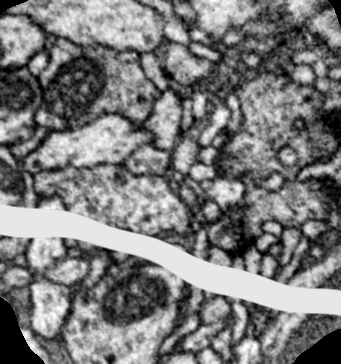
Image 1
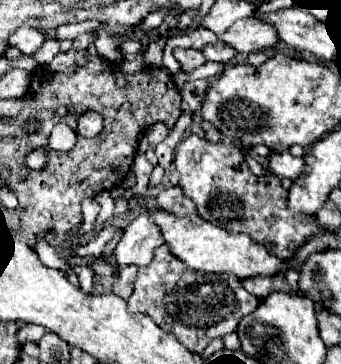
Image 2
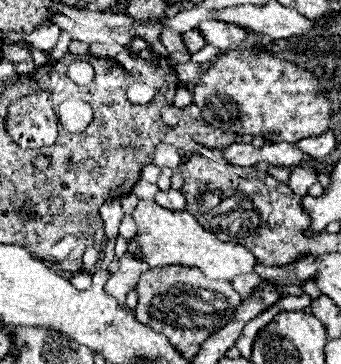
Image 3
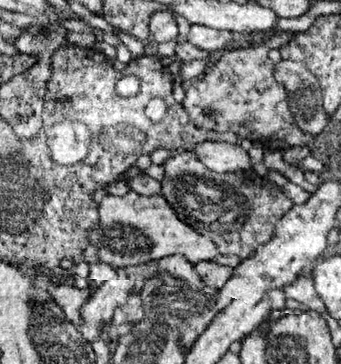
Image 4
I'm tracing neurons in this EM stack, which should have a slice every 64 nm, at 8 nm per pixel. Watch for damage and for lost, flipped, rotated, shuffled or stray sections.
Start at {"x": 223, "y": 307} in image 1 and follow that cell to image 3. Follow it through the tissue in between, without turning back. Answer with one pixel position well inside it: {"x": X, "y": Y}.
{"x": 173, "y": 40}

